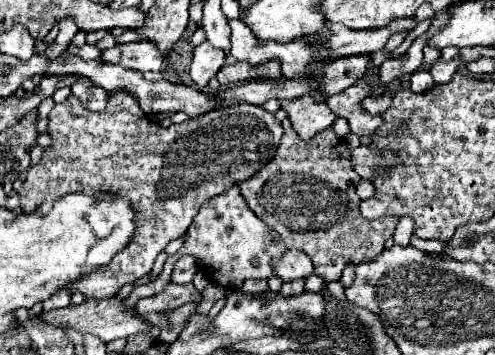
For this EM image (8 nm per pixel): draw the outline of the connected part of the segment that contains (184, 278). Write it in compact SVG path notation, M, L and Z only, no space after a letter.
M182 255L172 271L172 281L180 283L180 285L192 283L196 271L198 271L198 259L192 255Z

